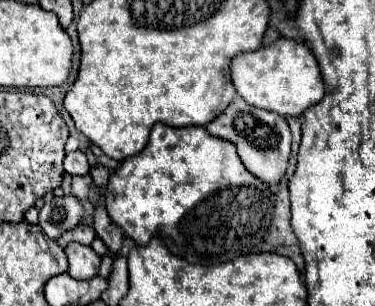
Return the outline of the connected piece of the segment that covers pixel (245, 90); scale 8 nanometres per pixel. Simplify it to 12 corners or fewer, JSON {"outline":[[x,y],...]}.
{"outline":[[285,37],[237,55],[249,105],[301,115],[325,95],[307,45]]}

